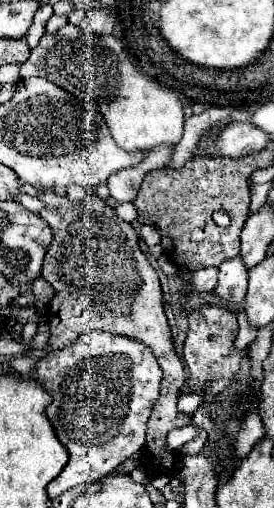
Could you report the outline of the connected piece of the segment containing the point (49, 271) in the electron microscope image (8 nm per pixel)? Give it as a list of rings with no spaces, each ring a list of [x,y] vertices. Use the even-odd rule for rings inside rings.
[[[40,191],[38,199],[46,205],[40,215],[50,223],[54,233],[54,241],[44,257],[42,267],[42,277],[56,291],[48,309],[48,347],[62,349],[76,341],[76,337],[80,337],[84,331],[100,329],[118,335],[130,335],[138,341],[144,341],[152,349],[164,371],[164,377],[160,383],[160,401],[154,405],[148,419],[146,447],[140,453],[142,465],[150,475],[156,477],[168,473],[176,467],[178,457],[168,453],[164,445],[166,435],[180,425],[188,425],[190,417],[176,409],[186,373],[180,357],[174,351],[158,273],[150,265],[148,257],[140,251],[138,233],[134,227],[120,219],[114,209],[94,191],[88,193],[82,201],[68,201],[66,195],[46,191]]]

